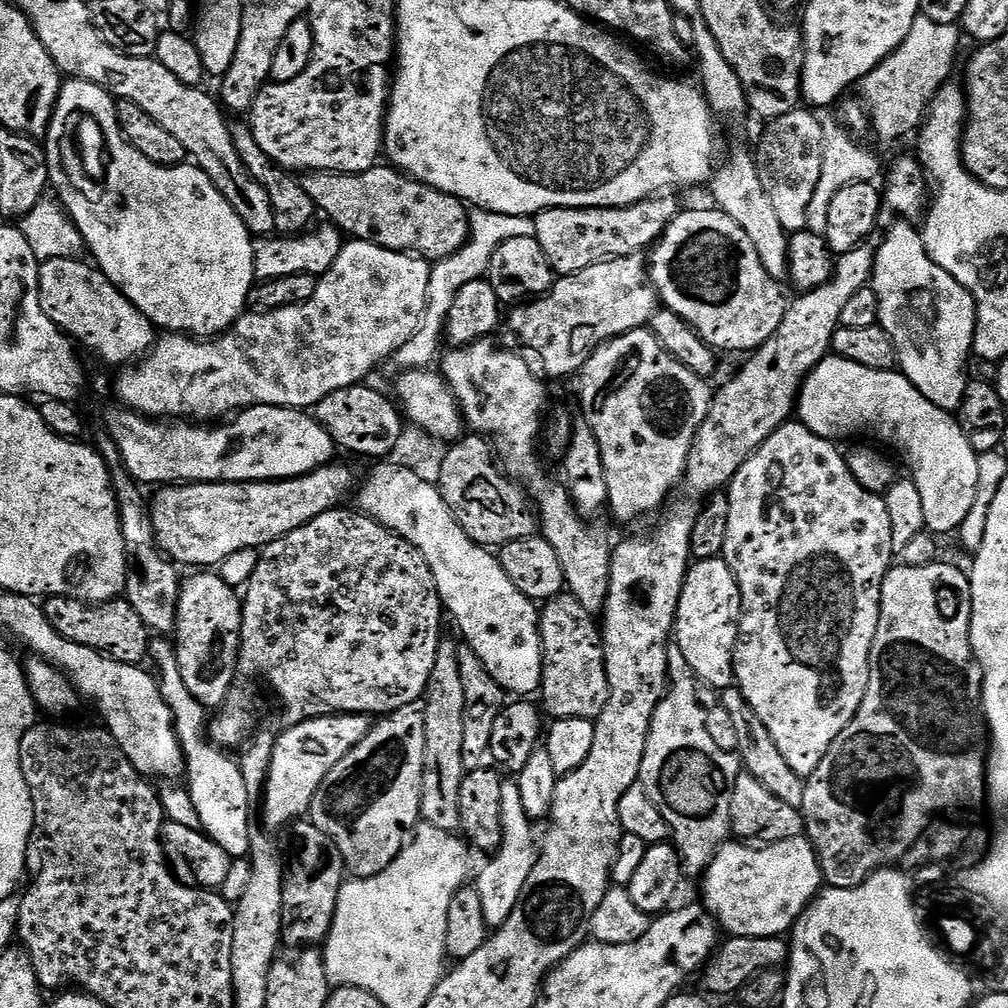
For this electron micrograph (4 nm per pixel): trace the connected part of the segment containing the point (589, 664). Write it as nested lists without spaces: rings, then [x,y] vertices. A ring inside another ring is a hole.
[[[561,594],[547,601],[539,609],[540,614],[540,647],[544,653],[544,669],[540,679],[539,695],[544,695],[542,708],[549,717],[561,720],[562,718],[586,718],[595,721],[608,701],[608,679],[604,666],[604,646],[602,632],[594,621],[593,613],[587,612],[571,594]]]

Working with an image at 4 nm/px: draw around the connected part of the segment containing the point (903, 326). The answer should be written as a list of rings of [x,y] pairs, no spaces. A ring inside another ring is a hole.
[[[896,222],[884,236],[880,248],[875,249],[872,261],[870,287],[878,294],[878,310],[880,327],[890,334],[896,347],[896,362],[899,371],[904,373],[915,388],[934,406],[955,413],[960,407],[969,377],[964,376],[964,367],[968,364],[968,356],[973,355],[972,343],[976,333],[976,300],[953,276],[946,274],[942,266],[929,258],[924,249],[924,238],[919,231],[911,228],[911,223]]]

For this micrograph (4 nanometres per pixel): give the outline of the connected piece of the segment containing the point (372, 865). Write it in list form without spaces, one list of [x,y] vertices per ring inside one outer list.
[[[417,702],[402,706],[391,714],[377,719],[360,742],[322,778],[318,794],[314,794],[310,819],[314,826],[328,836],[330,842],[344,859],[345,869],[353,877],[373,876],[400,853],[409,839],[410,833],[420,820],[420,787],[422,786],[422,754],[426,750],[426,722],[424,705]]]

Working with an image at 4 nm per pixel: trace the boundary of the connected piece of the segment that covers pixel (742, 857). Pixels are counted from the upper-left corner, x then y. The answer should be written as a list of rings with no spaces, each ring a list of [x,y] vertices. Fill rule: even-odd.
[[[803,835],[789,840],[775,840],[772,844],[749,846],[744,842],[721,843],[719,852],[709,863],[702,876],[704,881],[703,907],[725,933],[733,936],[779,936],[792,931],[792,925],[800,917],[813,896],[822,888],[820,862],[811,840]]]

